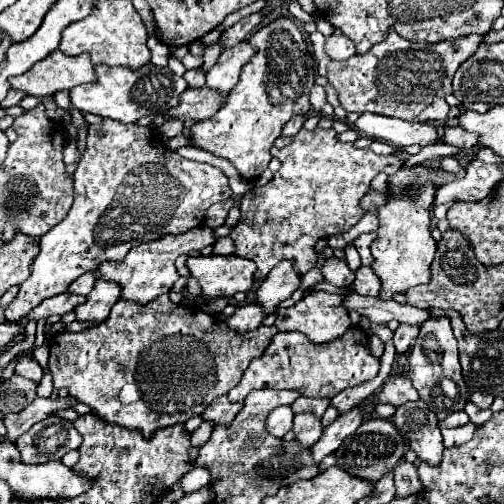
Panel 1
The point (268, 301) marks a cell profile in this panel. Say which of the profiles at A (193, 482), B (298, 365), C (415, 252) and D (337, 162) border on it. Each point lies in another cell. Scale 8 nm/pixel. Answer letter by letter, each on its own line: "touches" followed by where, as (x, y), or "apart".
A: apart
B: apart
C: apart
D: touches (289, 260)

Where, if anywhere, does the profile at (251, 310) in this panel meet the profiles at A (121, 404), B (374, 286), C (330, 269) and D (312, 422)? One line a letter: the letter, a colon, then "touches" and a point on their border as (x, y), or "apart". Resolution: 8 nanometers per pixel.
A: touches (237, 331)
B: apart
C: apart
D: apart

